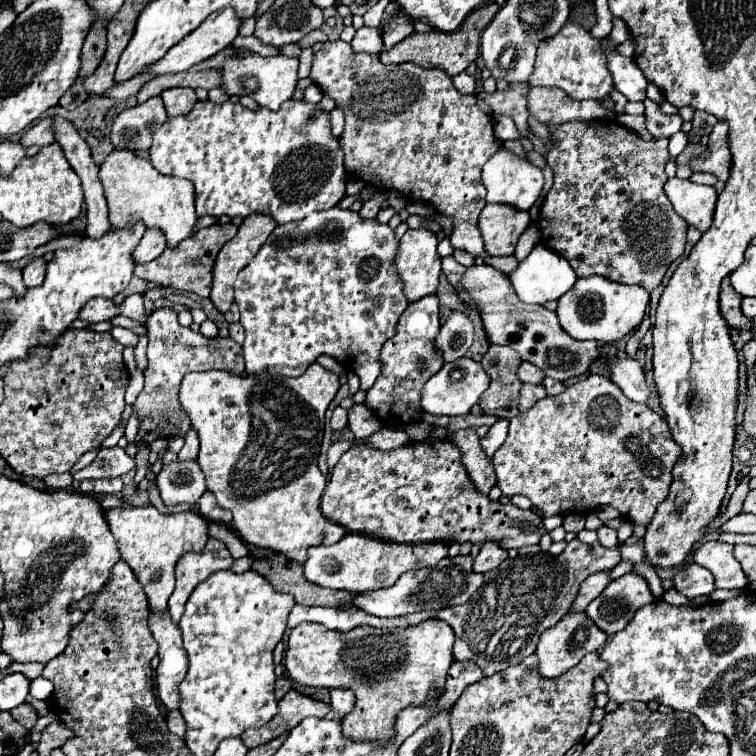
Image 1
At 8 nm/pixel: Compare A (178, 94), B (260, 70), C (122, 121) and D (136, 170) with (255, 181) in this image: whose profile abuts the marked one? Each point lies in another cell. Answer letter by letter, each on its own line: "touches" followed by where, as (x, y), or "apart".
A: touches (184, 113)
B: touches (272, 109)
C: touches (155, 131)
D: touches (178, 177)

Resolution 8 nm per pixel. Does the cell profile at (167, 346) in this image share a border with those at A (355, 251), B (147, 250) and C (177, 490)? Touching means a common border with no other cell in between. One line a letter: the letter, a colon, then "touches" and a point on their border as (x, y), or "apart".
A: touches (242, 358)
B: apart
C: apart

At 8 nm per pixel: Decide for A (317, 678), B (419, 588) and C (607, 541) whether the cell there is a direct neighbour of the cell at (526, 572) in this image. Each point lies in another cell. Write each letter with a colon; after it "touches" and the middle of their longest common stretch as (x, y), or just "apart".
A: touches (386, 628)
B: touches (416, 611)
C: touches (606, 547)

